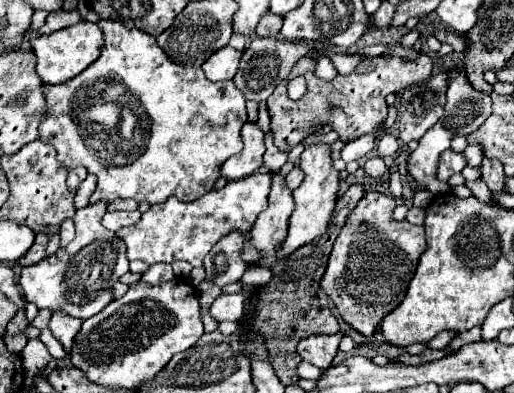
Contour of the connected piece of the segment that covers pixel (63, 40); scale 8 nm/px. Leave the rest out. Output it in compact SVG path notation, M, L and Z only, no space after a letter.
M79 21L77 25L59 29L51 35L35 37L31 41L31 49L37 57L37 75L45 85L57 85L79 75L83 69L87 69L91 63L99 59L101 47L103 47L103 33L99 25L87 23L87 21Z

